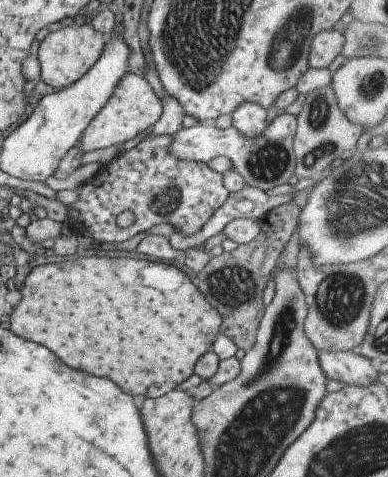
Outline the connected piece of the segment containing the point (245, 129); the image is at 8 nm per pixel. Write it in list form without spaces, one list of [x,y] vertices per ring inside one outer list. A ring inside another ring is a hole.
[[[245,101],[236,106],[230,116],[231,127],[243,137],[253,138],[264,130],[271,113],[256,103]]]

